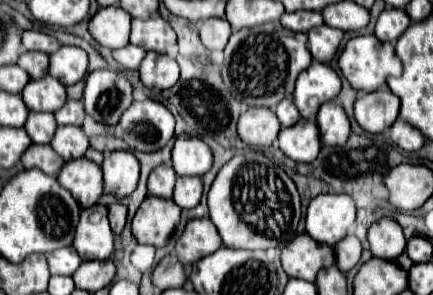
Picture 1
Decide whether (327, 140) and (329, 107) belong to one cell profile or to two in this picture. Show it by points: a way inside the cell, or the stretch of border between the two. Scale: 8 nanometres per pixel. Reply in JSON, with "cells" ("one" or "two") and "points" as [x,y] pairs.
{"cells":"one","points":[[337,118]]}

